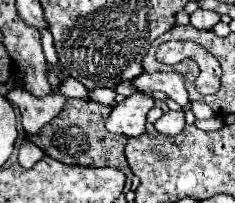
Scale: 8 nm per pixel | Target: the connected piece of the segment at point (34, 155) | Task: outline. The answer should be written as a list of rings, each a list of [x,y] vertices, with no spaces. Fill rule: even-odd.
[[[27,139],[19,147],[19,165],[23,169],[31,169],[41,157],[43,157],[43,151],[37,145],[33,145],[31,141],[27,141]]]

